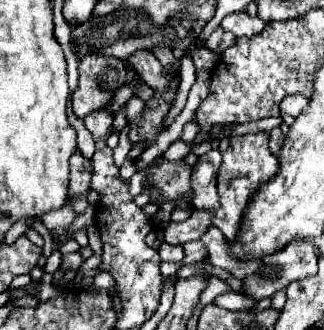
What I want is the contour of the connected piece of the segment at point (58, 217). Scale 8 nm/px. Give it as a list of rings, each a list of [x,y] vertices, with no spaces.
[[[65,204],[65,206],[59,208],[59,210],[45,212],[45,214],[41,216],[41,222],[43,222],[47,228],[55,230],[57,236],[59,236],[59,240],[61,240],[61,244],[65,244],[65,240],[67,240],[67,232],[65,232],[65,228],[75,220],[75,216],[77,216],[77,214],[71,210],[71,206]]]

